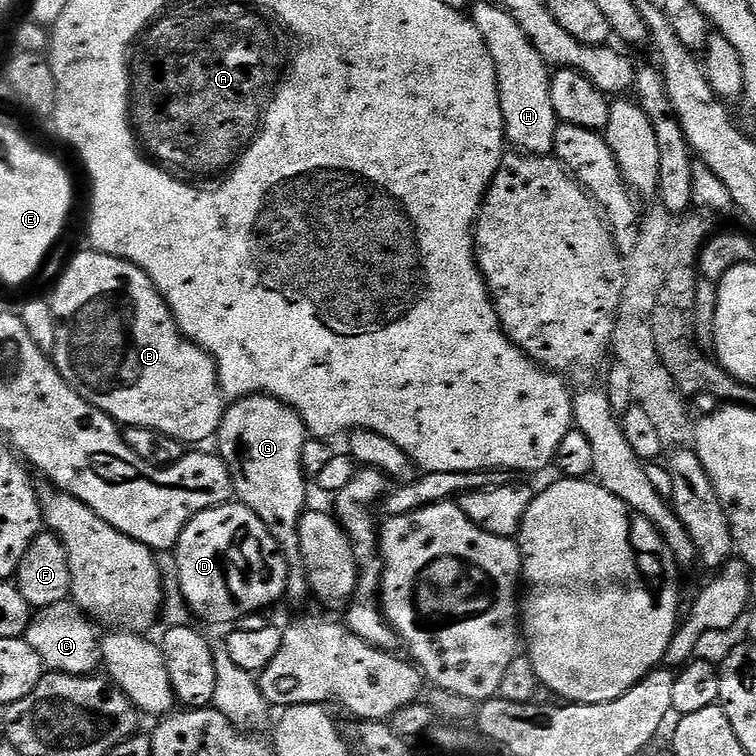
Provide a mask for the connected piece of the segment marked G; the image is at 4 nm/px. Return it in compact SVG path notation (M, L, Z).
M267 394L243 396L229 403L218 433L218 455L228 463L235 499L262 518L286 558L293 581L305 579L300 520L306 511L309 481L302 466L302 446L309 438L300 413Z

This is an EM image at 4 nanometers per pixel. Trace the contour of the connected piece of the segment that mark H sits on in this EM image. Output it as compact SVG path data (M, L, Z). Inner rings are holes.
M494 2L475 4L471 5L470 19L478 34L484 36L490 58L496 63L507 143L513 149L529 154L551 153L558 123L554 102L550 100L553 69L544 61L526 30L522 30L505 8L499 8Z

